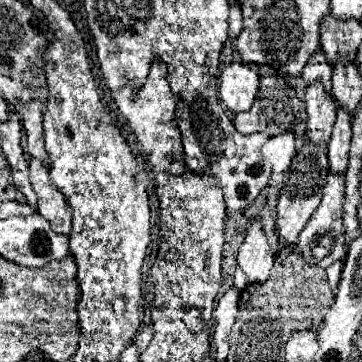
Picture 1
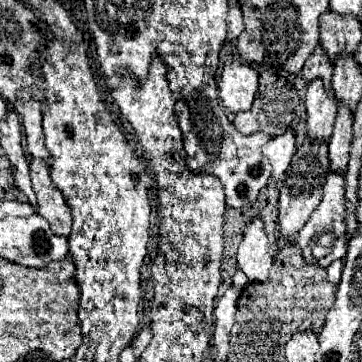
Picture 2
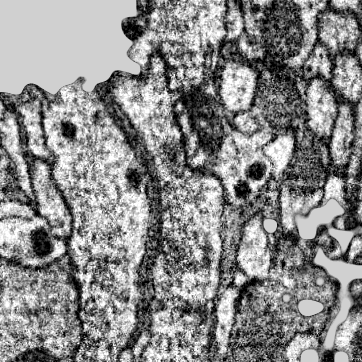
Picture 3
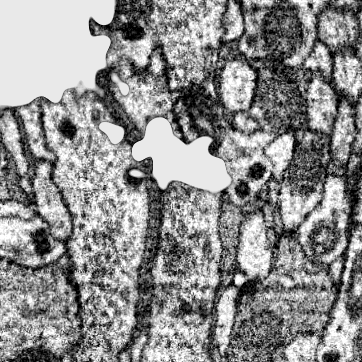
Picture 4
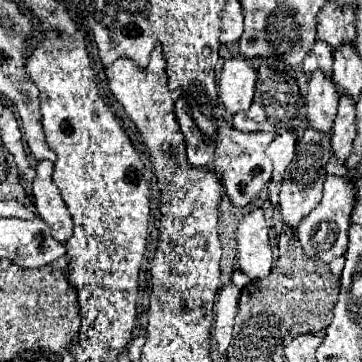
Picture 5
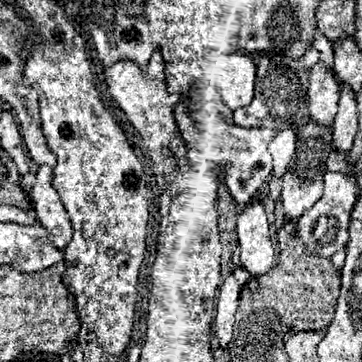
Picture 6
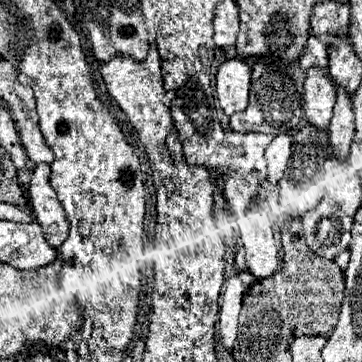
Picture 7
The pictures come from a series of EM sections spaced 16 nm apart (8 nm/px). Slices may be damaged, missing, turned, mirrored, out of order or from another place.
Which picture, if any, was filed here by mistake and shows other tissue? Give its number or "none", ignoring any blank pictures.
none

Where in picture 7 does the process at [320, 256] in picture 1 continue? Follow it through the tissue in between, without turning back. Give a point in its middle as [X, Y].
[327, 230]

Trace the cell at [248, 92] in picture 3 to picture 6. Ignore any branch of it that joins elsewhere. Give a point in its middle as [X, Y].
[238, 73]

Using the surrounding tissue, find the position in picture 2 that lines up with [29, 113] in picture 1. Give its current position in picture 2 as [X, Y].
[29, 113]

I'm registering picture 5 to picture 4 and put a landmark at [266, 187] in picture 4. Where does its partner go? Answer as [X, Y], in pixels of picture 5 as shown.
[266, 187]

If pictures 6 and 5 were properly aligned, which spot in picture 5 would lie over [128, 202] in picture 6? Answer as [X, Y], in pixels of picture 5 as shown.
[129, 198]

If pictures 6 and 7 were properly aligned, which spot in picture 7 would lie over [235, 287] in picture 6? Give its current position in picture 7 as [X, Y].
[238, 290]

